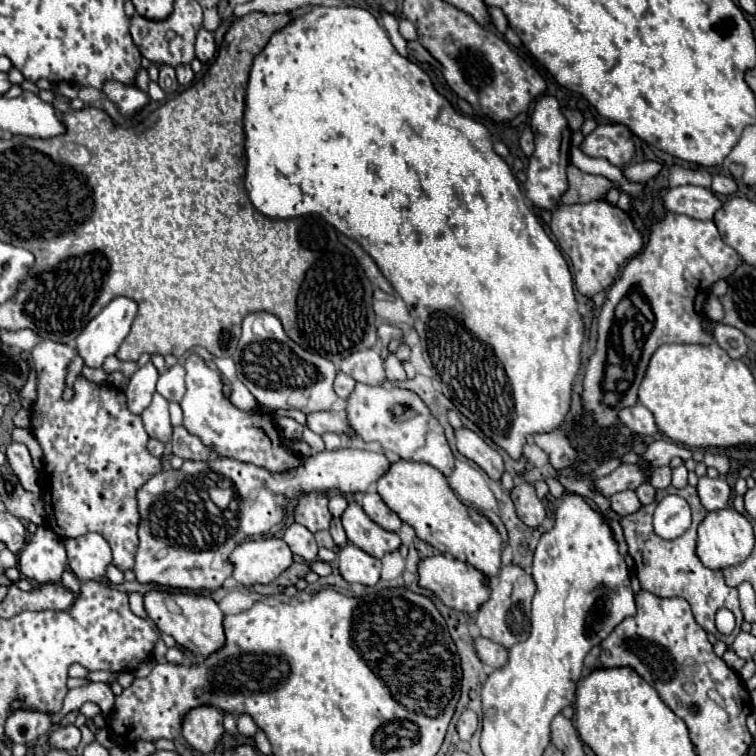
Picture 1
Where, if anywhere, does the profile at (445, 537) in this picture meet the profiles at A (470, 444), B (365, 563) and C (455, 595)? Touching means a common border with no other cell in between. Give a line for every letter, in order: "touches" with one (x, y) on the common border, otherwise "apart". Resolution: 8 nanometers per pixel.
A: apart
B: apart
C: touches (468, 564)

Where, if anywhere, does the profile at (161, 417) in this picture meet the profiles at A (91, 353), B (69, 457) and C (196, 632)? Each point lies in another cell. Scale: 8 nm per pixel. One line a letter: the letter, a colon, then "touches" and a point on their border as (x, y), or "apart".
A: apart
B: touches (144, 426)
C: apart

